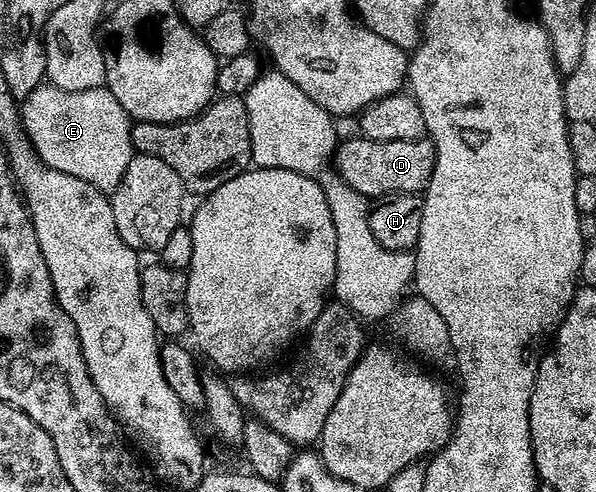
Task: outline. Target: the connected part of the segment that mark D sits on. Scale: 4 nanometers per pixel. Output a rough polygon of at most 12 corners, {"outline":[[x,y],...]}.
{"outline":[[429,138],[336,147],[333,168],[363,196],[419,194]]}

